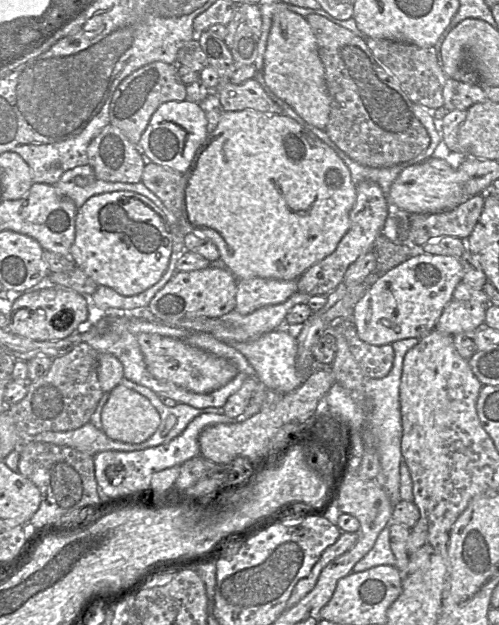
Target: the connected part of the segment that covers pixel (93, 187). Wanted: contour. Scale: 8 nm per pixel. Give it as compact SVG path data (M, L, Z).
M90 165L78 166L63 173L54 185L59 193L70 199L80 208L90 197L106 192L130 191L150 199L158 208L166 211L162 201L142 182L120 183L107 182L96 177Z

